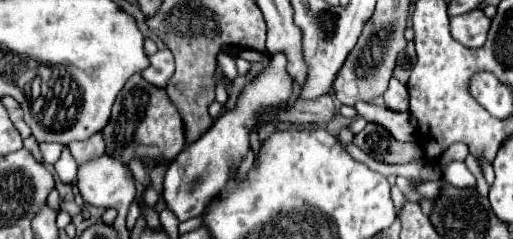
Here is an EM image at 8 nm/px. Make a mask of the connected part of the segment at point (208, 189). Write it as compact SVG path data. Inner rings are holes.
M283 53L271 55L263 73L243 89L237 107L227 111L223 117L219 117L205 135L201 135L195 143L185 147L169 163L163 183L163 199L167 209L173 211L179 221L187 221L203 213L207 201L211 201L223 189L223 185L229 181L231 171L247 155L251 129L255 129L271 109L277 109L279 105L289 101L293 79L287 73L285 65L287 65L287 57Z

